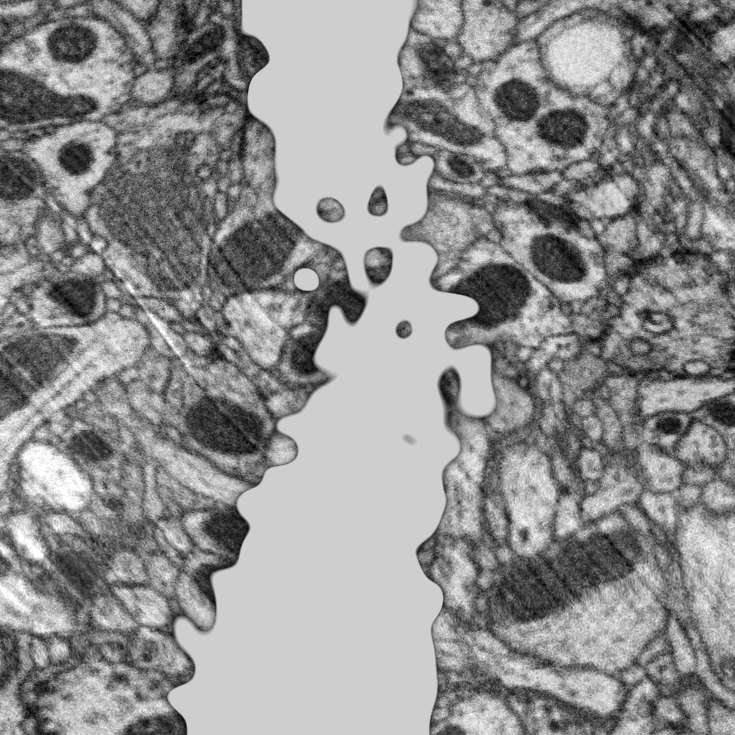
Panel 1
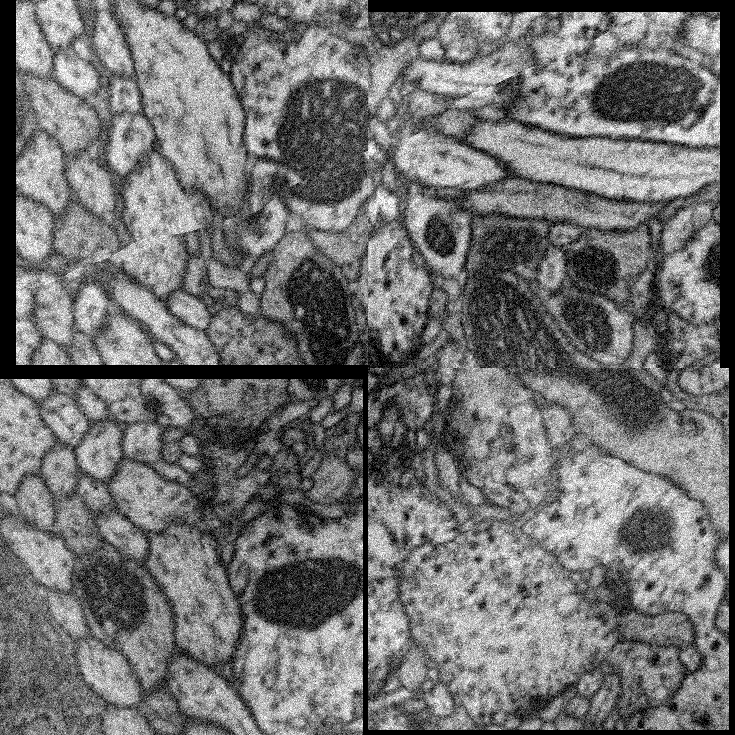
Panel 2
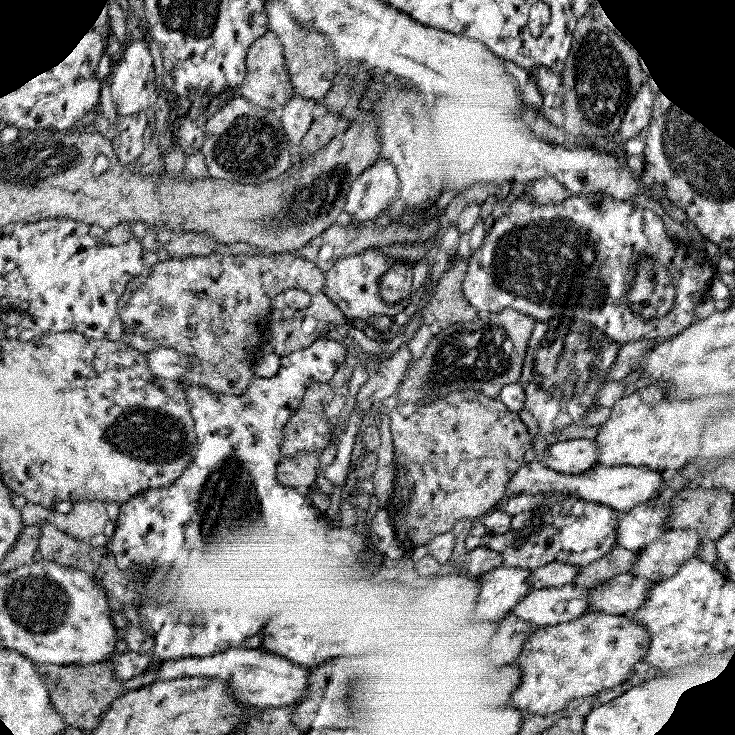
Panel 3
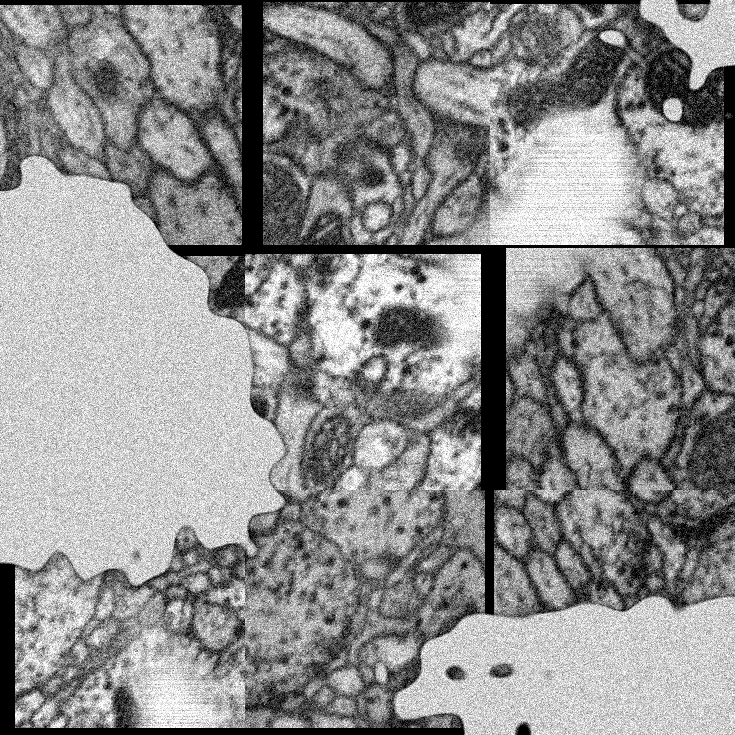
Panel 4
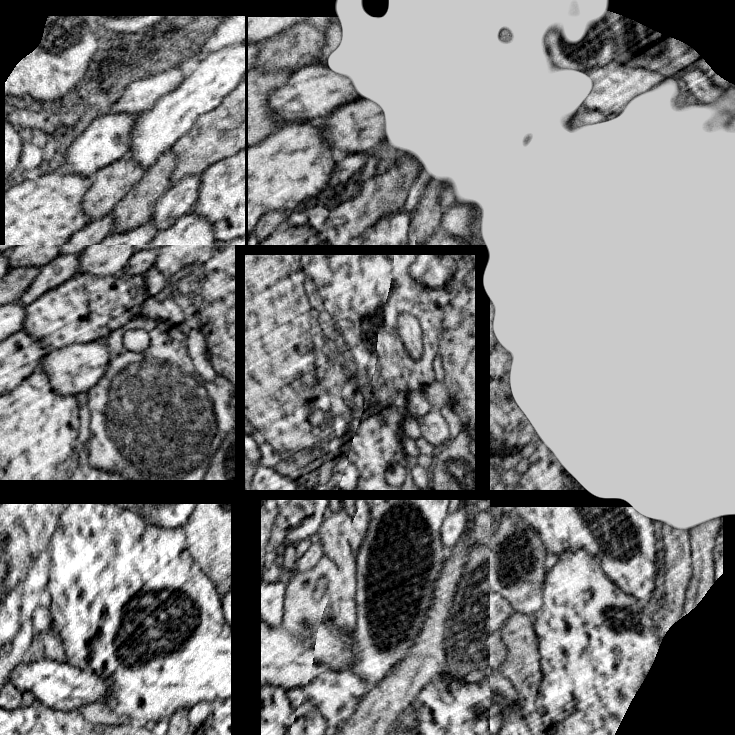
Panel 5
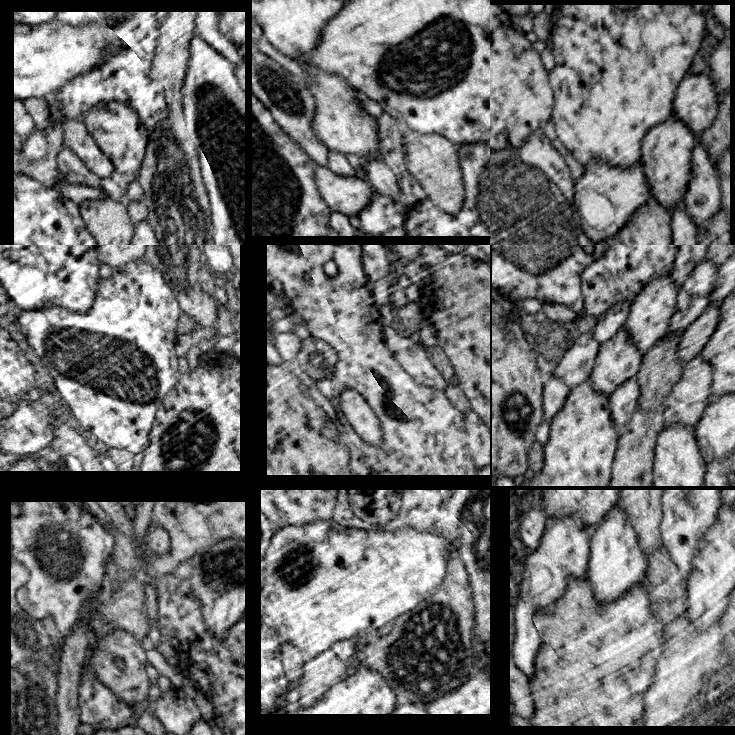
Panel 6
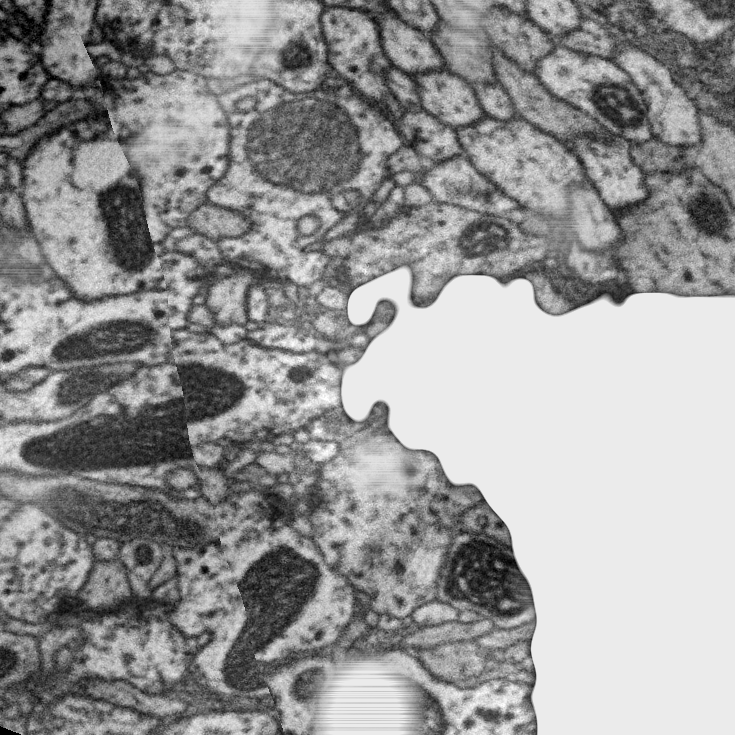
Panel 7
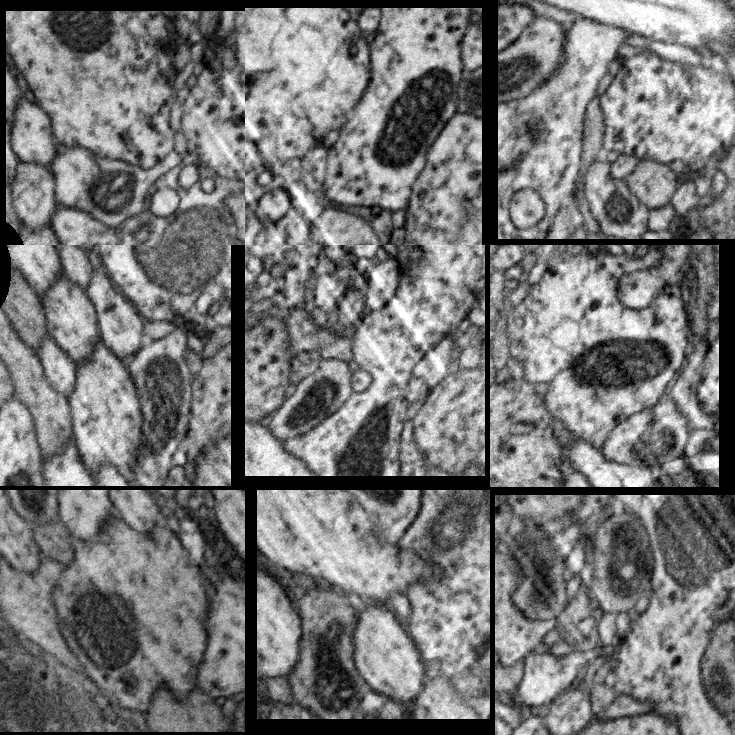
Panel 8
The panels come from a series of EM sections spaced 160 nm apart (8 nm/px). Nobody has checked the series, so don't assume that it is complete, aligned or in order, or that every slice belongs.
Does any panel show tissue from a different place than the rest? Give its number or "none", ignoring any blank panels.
1

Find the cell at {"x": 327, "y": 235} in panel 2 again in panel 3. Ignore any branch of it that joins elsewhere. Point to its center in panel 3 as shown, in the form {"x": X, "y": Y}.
{"x": 448, "y": 304}

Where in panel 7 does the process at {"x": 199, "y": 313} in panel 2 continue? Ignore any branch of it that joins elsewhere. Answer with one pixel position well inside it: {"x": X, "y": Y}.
{"x": 294, "y": 55}

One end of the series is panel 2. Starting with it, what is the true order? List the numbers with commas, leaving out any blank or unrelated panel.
2, 3, 4, 5, 6, 7, 8

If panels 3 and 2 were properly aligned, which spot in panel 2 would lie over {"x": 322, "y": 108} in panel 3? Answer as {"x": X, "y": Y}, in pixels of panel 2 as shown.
{"x": 545, "y": 231}

